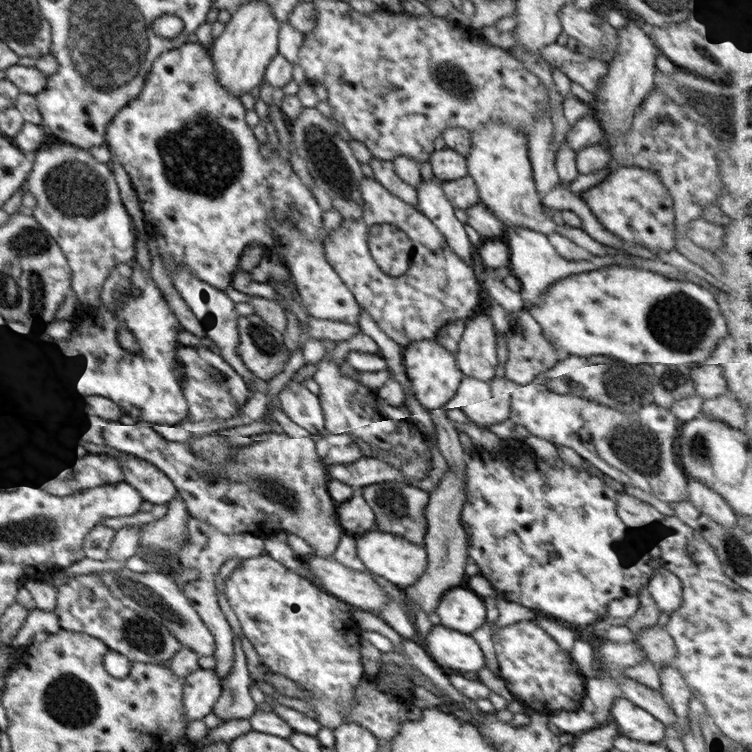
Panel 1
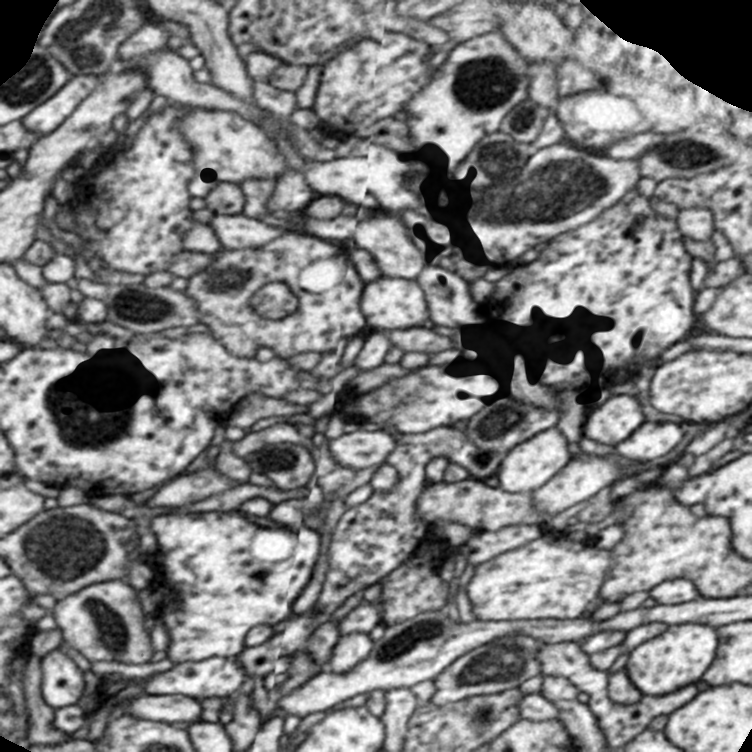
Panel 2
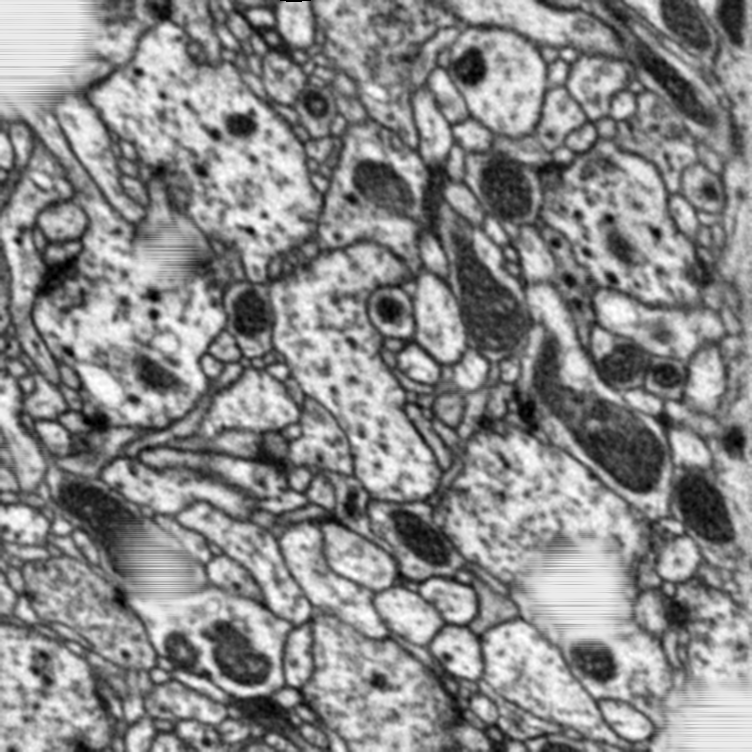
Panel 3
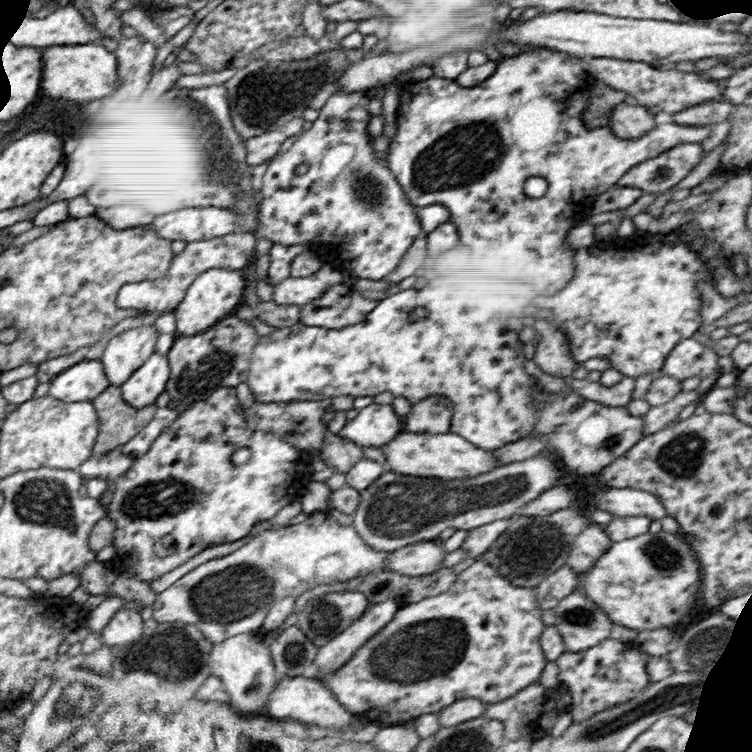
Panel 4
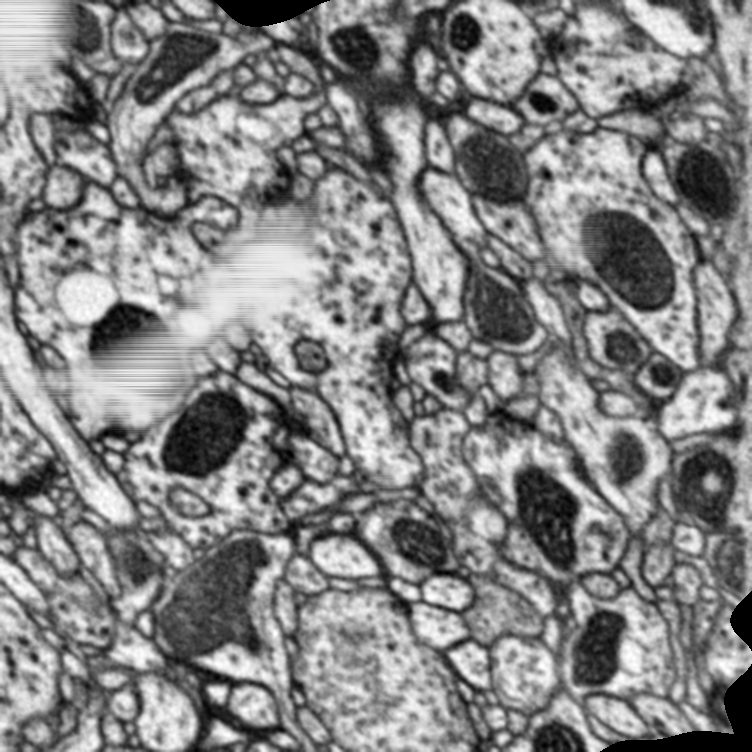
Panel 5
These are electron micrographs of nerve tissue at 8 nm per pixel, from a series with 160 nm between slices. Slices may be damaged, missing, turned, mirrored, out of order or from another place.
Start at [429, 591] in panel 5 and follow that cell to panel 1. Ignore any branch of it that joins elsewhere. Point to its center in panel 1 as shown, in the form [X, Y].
[461, 609]

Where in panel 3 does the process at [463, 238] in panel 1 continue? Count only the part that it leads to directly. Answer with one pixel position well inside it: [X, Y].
[436, 140]

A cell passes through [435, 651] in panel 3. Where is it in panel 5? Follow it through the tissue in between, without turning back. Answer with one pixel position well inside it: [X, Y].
[471, 661]

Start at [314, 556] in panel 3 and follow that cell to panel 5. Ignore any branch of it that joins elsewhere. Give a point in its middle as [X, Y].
[300, 573]

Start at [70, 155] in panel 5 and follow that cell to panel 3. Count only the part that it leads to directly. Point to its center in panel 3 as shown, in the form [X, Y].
[90, 138]

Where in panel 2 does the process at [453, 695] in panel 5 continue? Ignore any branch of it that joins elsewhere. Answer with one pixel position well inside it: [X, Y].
[663, 540]

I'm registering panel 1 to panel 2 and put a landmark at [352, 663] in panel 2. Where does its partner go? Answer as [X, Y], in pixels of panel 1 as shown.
[118, 500]

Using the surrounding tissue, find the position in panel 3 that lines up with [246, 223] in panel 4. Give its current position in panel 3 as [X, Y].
[267, 544]

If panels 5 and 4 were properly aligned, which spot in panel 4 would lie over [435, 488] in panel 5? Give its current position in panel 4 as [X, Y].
[252, 400]

